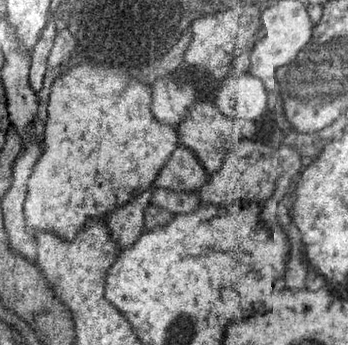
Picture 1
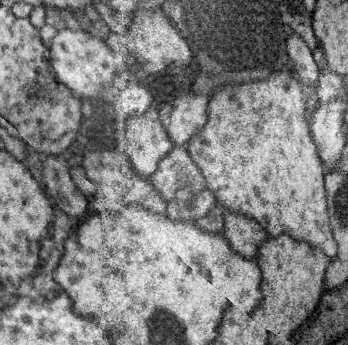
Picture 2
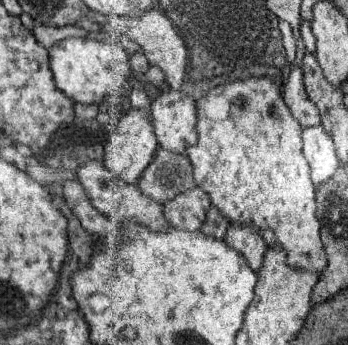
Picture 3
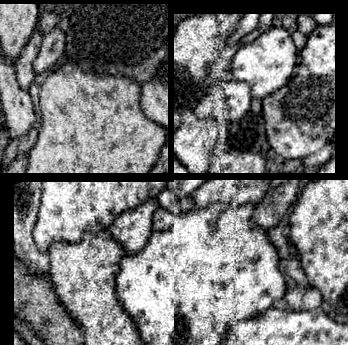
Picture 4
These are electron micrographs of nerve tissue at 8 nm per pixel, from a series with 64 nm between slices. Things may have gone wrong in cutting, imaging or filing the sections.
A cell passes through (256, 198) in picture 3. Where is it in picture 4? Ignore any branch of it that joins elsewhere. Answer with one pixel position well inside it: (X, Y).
(94, 147)

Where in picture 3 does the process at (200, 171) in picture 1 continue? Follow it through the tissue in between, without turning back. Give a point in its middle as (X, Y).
(170, 174)

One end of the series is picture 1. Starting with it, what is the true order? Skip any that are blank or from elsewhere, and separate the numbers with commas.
1, 4, 2, 3

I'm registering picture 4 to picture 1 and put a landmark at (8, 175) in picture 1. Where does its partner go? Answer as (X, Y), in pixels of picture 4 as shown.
(0, 167)

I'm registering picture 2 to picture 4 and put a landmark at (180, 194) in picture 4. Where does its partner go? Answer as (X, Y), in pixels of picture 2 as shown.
(177, 194)

